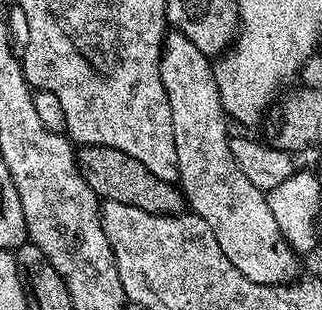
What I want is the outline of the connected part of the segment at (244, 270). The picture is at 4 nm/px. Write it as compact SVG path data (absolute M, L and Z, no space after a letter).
M169 30L165 33L165 44L161 47L161 77L163 78L163 88L167 90L167 98L171 102L171 126L175 126L175 158L179 166L179 174L177 180L179 187L185 194L185 203L191 209L192 215L203 218L203 222L207 222L207 226L211 226L211 234L215 234L215 242L219 242L219 250L223 250L223 254L227 254L227 262L231 262L231 266L235 266L235 270L239 270L239 274L243 274L245 278L251 282L259 282L260 284L288 284L298 279L297 260L298 253L290 248L289 243L283 238L283 234L279 230L279 222L275 218L275 214L271 210L266 193L258 189L243 170L240 169L232 152L229 149L231 132L225 125L227 123L227 115L225 113L225 105L220 102L219 86L216 85L215 74L213 73L213 64L210 57L203 54L203 50L199 50L199 46L195 46L195 42L191 42L191 38L187 38L182 32Z

